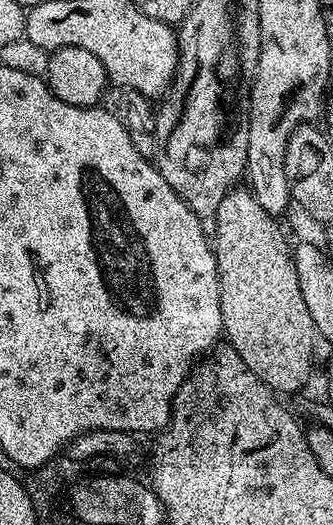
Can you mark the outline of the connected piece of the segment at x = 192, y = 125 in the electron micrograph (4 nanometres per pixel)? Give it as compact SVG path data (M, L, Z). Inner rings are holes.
M225 37L219 38L219 55L215 55L215 60L207 59L207 63L199 63L199 70L201 71L201 73L198 76L198 82L195 84L195 90L187 91L189 92L189 94L191 94L191 100L187 102L182 102L181 105L180 111L183 112L184 115L186 115L186 118L177 119L177 122L174 124L175 129L172 131L171 136L168 137L165 143L165 147L163 148L162 146L155 157L155 164L158 171L161 173L161 177L165 177L165 181L168 182L169 187L180 196L180 198L187 205L187 207L190 208L190 210L194 212L197 216L199 216L199 218L205 221L210 220L214 216L215 211L217 209L217 205L221 200L224 199L225 191L227 190L227 188L230 188L236 182L235 171L239 171L239 173L244 172L247 168L248 161L249 133L247 129L245 127L240 127L239 129L235 130L231 135L226 136L226 139L221 131L222 116L219 116L218 102L223 98L225 92L224 90L216 90L216 88L222 83L220 73L221 66L218 64L218 60L222 58L222 42L224 41L224 39Z

